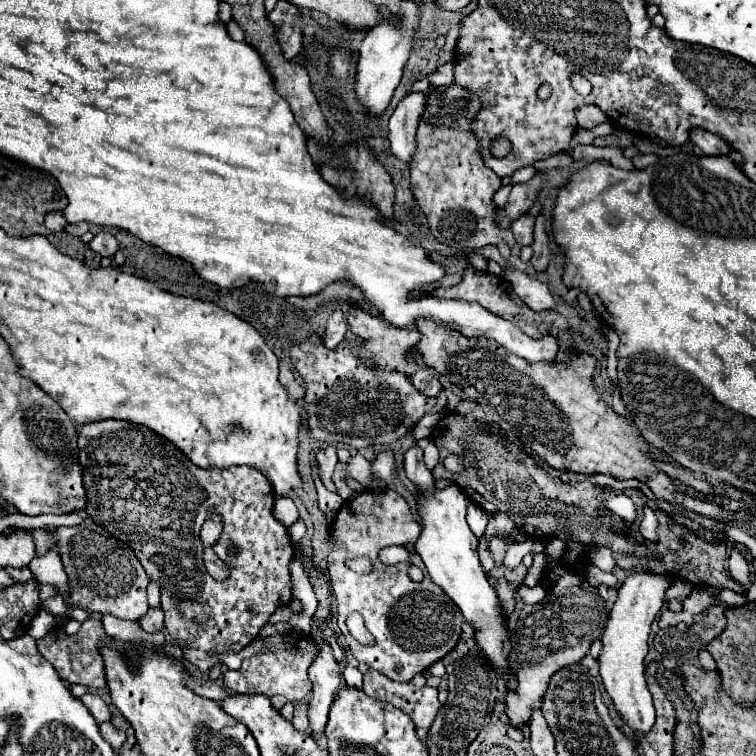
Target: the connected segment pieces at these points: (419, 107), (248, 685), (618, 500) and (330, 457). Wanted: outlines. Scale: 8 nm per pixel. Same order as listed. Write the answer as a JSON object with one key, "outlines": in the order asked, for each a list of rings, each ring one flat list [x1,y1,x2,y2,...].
{"outlines":[[[433,87,425,92,413,92,405,95,389,119,389,141,391,151,401,161,411,161,415,151,415,129,421,121,423,109,427,106,427,95]],[[291,633,285,635,285,639,279,643,279,649,275,653,261,653,243,659,241,669,237,671,227,671,223,675,225,687,233,693,243,693,243,695,267,695,271,699,271,705,275,709,281,709,287,701,303,701,305,695,311,691,311,681,307,677,307,669,311,661,315,659,317,649,311,643,311,639]],[[617,495,617,497,611,497,605,505,609,505,609,511,615,513,615,515,621,515,625,521,633,521,637,511,635,511,635,505,633,501,627,497,627,495]],[[325,447,317,451,317,465,319,465,319,479,329,491,337,491,333,483,333,471,337,465,337,449,335,447]]]}

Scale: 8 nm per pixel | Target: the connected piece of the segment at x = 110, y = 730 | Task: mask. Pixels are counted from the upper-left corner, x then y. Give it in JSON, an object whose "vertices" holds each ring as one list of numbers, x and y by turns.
{"vertices":[[101,723,99,729,101,729,103,739,105,739,113,749,119,749,119,747,125,743,125,731,115,729,111,723]]}

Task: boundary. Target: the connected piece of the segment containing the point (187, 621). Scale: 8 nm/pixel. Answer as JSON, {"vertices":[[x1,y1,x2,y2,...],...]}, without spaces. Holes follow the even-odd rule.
{"vertices":[[119,419,81,425,79,463,83,467,83,485,87,489,85,513,137,553,149,579,161,587,165,629,181,647,183,657,201,671,211,671,223,653,239,653,259,635,261,627,269,623,279,607,293,601,291,561,295,559,295,547,287,529,273,517,275,493,267,477,257,469,201,469,165,437,143,425],[211,505,217,507,225,525,213,549,231,567,231,577,221,583,211,579,203,565,203,543,199,537,199,529,207,519],[233,547,237,549,235,553,229,551]]}

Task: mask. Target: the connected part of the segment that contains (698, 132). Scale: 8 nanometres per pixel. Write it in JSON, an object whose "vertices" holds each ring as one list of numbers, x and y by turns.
{"vertices":[[691,129,691,131,689,131,689,139,691,139,697,147,701,147,701,151,703,151,705,155,727,155,727,153,731,151,721,137,713,135,713,133,705,131,705,129]]}

